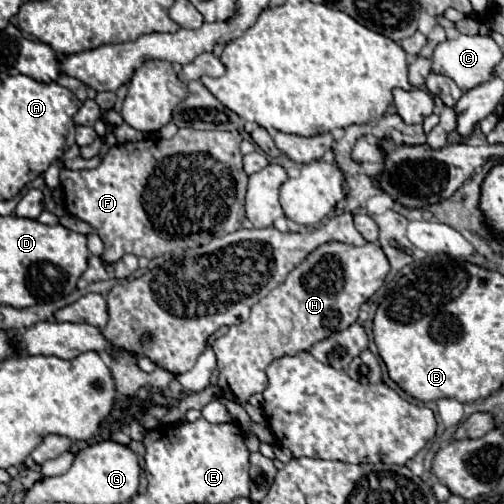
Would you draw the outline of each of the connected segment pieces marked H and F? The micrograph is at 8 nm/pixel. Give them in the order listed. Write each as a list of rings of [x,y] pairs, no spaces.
[[[329,242],[315,248],[301,266],[297,266],[285,284],[271,290],[263,300],[251,308],[249,320],[231,326],[229,332],[213,342],[221,382],[239,398],[247,402],[253,394],[267,388],[265,368],[283,356],[307,352],[315,342],[345,330],[357,320],[359,308],[385,282],[389,260],[379,244],[349,246],[343,242]]]
[[[179,128],[179,132],[169,138],[145,138],[141,142],[125,142],[125,144],[117,144],[113,146],[103,162],[95,168],[95,170],[69,170],[69,168],[61,168],[59,172],[59,180],[61,180],[61,188],[63,188],[63,196],[65,196],[65,208],[71,216],[87,222],[89,226],[93,226],[99,234],[99,238],[105,244],[105,250],[101,254],[101,262],[103,264],[115,264],[123,254],[131,252],[135,256],[145,256],[145,258],[157,258],[161,254],[173,252],[175,248],[193,248],[193,246],[201,246],[205,242],[209,242],[215,236],[225,236],[229,232],[235,232],[237,228],[241,228],[241,222],[245,220],[245,190],[247,190],[247,174],[243,170],[243,156],[239,152],[239,144],[241,144],[241,134],[237,130],[233,132],[219,132],[219,130],[193,130],[193,128]]]

